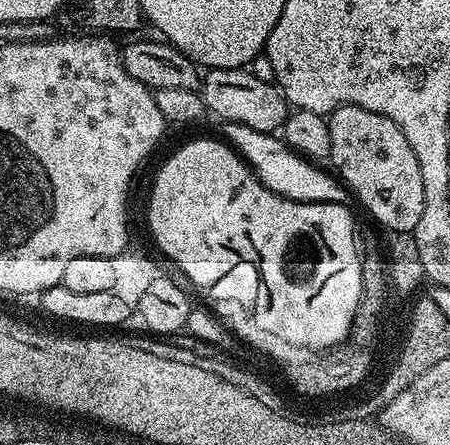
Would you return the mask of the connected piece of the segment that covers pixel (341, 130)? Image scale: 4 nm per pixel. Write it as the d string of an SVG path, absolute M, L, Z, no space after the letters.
M347 103L330 112L328 122L332 137L328 163L335 167L330 166L336 172L337 178L348 188L349 194L362 202L363 209L375 219L373 222L379 228L387 227L387 232L390 233L414 232L416 225L420 225L420 213L424 213L424 184L420 178L420 161L416 161L416 153L412 153L408 137L400 133L400 125L380 113L372 113L368 109L360 109Z

